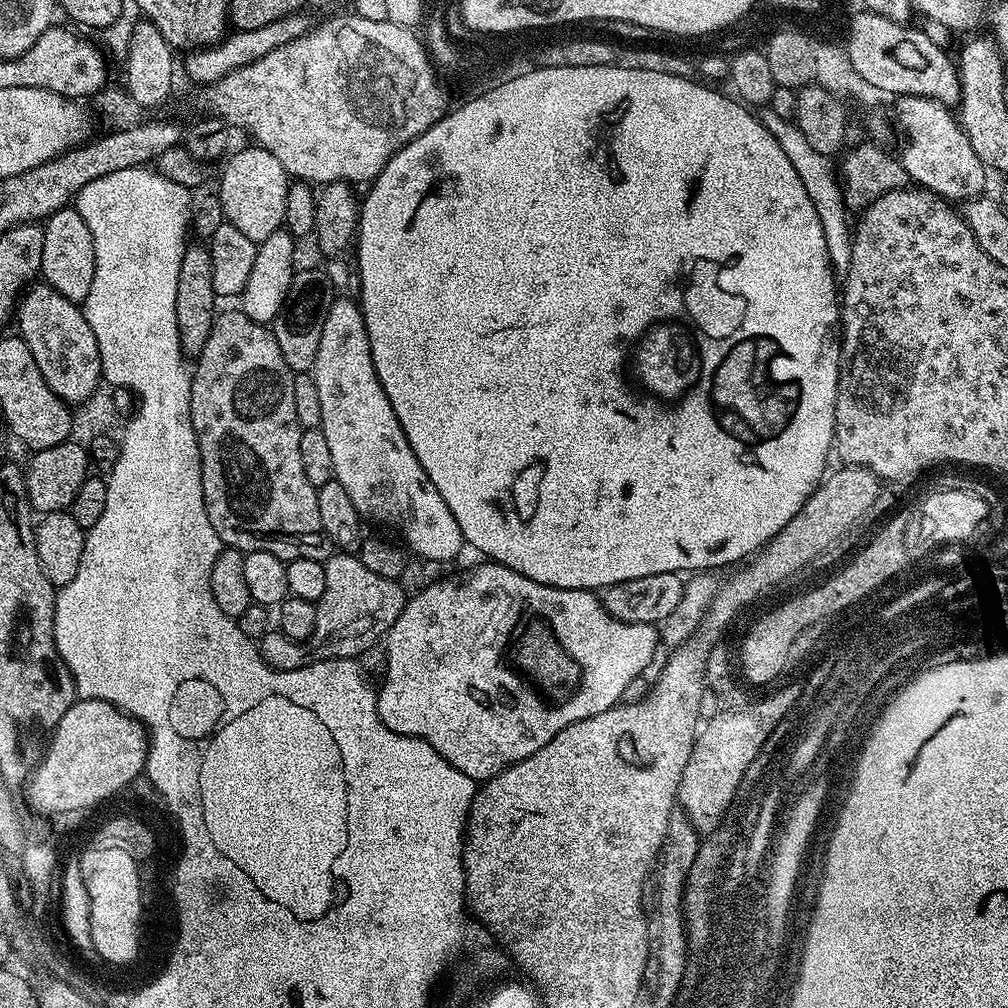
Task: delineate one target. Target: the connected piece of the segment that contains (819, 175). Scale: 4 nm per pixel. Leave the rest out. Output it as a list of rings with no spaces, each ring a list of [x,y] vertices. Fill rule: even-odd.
[[[768,106],[759,113],[762,126],[774,134],[778,146],[790,158],[790,162],[797,172],[798,178],[802,178],[802,186],[806,186],[806,194],[810,194],[810,202],[814,202],[814,210],[818,210],[818,222],[822,222],[822,234],[826,234],[826,250],[830,254],[832,271],[843,274],[850,270],[850,258],[852,257],[852,232],[850,231],[850,210],[844,204],[844,190],[841,177],[838,175],[837,165],[829,157],[818,154],[806,138],[802,138],[802,130],[795,122],[774,114],[772,107]]]

